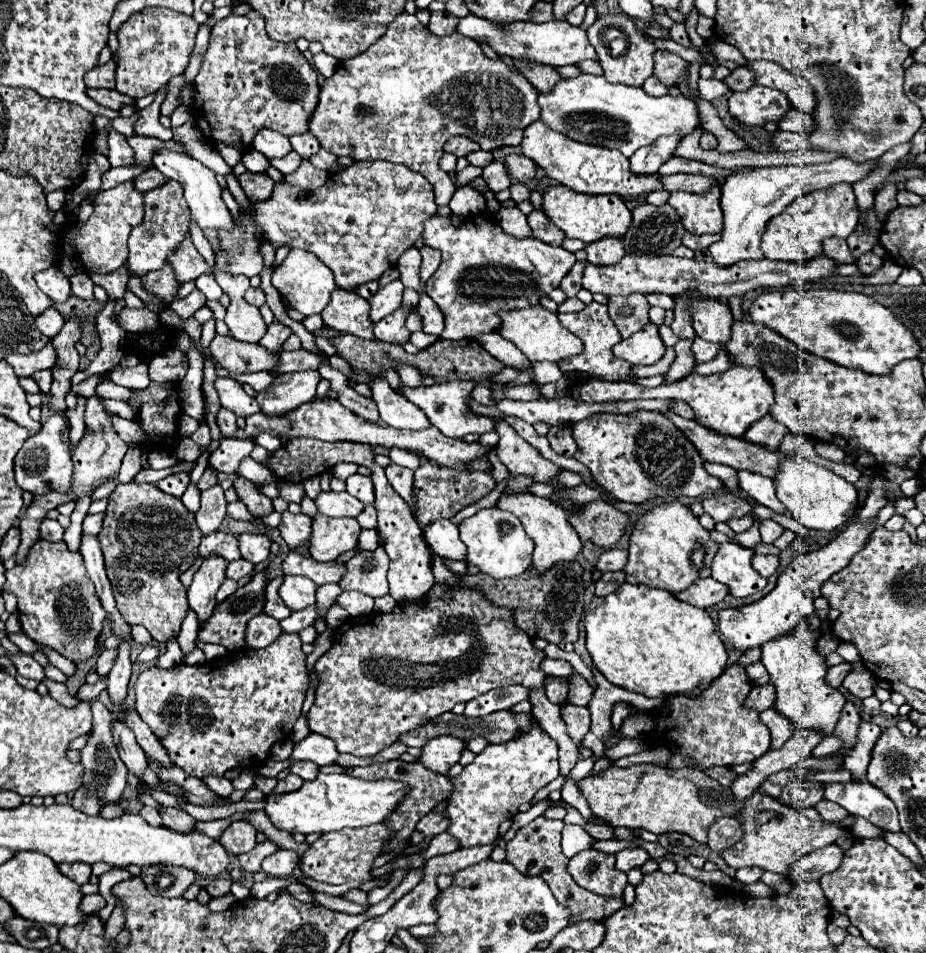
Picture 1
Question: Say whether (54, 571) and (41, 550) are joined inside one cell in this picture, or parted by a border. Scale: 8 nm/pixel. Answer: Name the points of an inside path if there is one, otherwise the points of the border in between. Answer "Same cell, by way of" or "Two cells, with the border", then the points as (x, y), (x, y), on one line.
Same cell, by way of (51, 560)

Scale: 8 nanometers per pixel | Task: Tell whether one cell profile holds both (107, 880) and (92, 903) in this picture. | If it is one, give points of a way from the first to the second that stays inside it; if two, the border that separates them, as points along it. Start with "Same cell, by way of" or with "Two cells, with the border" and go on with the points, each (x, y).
Two cells, with the border (97, 914), (99, 910), (105, 908), (106, 906), (106, 900), (104, 899), (104, 897), (102, 897), (102, 895), (99, 894)

